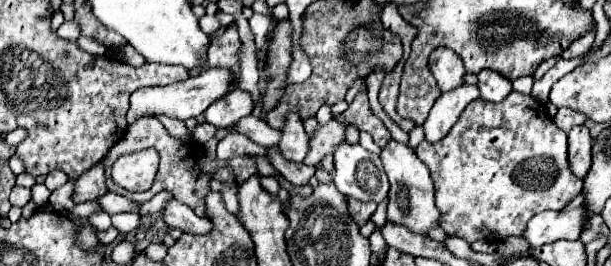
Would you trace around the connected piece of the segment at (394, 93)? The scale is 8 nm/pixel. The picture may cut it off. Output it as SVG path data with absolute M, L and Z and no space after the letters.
M408 51L404 53L404 57L400 59L400 63L390 71L386 73L382 86L379 92L379 102L383 107L384 111L388 113L388 117L392 121L396 121L404 131L410 131L414 127L414 123L410 121L404 121L398 113L396 113L396 97L398 97L398 85L400 85L400 77L402 77L402 67L404 67L404 61L406 61L406 55Z

